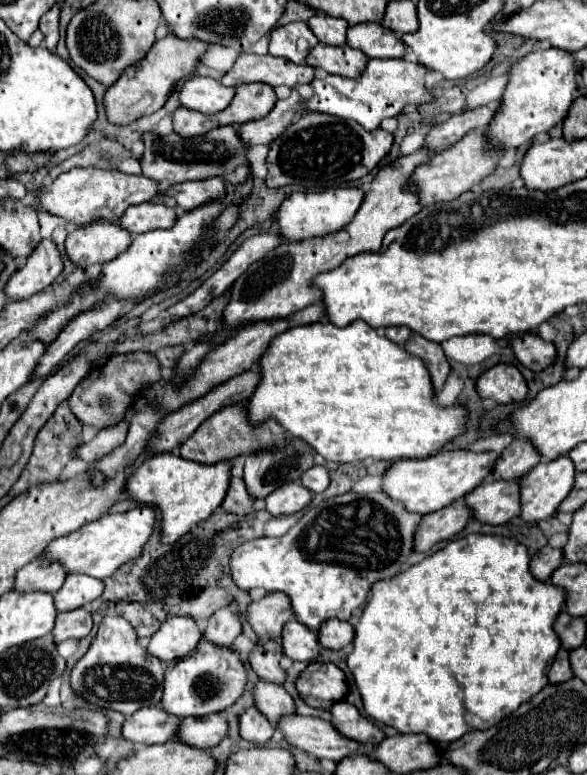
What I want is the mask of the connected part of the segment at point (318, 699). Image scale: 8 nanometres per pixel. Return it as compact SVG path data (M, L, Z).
M314 661L306 667L296 683L302 699L310 707L330 709L336 701L344 699L348 687L344 673L334 663Z

